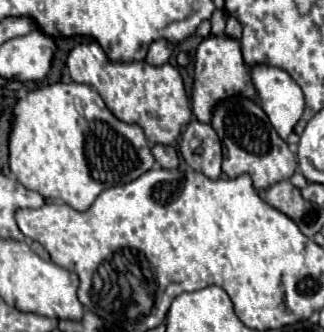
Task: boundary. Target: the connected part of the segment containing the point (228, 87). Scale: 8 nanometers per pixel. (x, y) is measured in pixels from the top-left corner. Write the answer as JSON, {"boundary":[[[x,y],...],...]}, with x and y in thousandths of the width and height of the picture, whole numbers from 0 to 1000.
{"boundary":[[[639,108],[602,151],[602,205],[596,205],[596,277],[590,277],[590,325],[614,367],[645,373],[657,355],[657,319],[688,307],[694,295],[719,295],[744,283],[750,295],[781,295],[793,307],[793,271],[775,247],[769,199],[750,187],[738,120],[713,108]]]}

